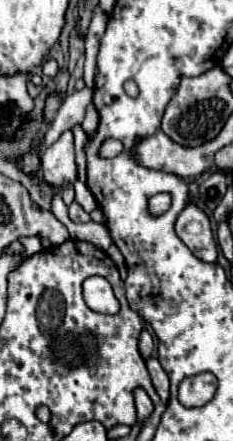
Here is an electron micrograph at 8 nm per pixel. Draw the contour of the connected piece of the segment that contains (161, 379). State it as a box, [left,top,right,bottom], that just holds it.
[147,358,169,402]

